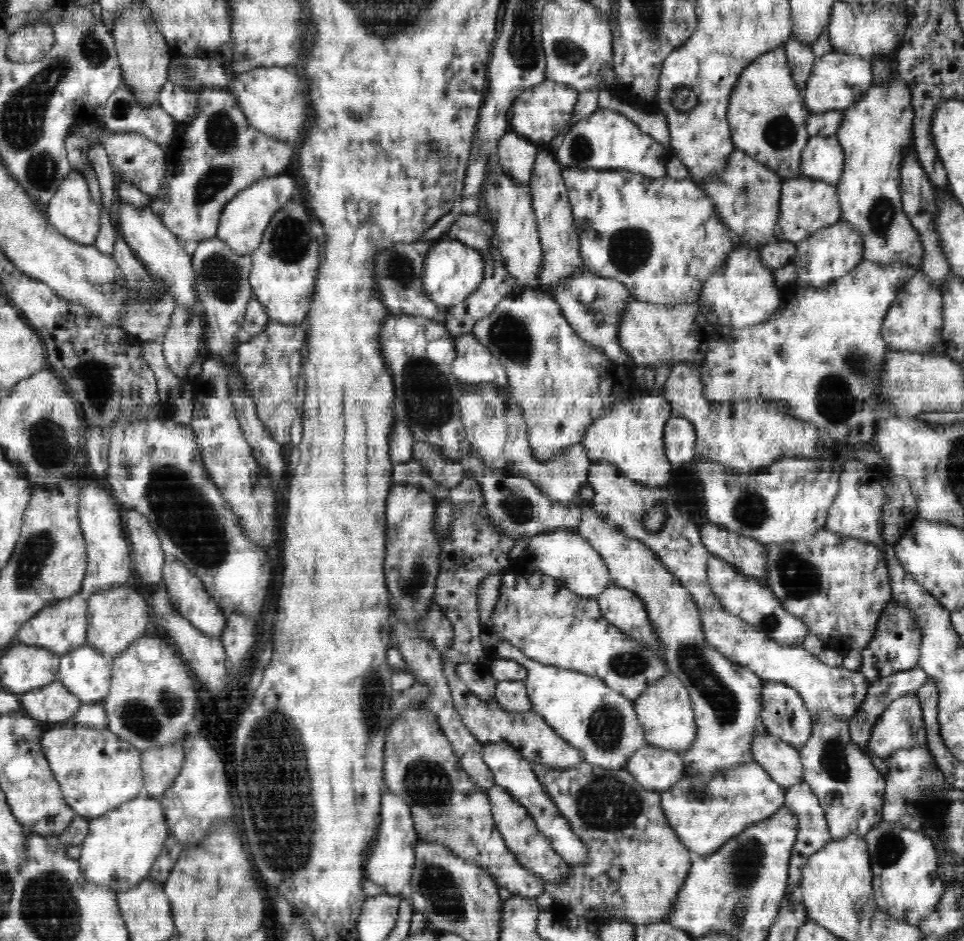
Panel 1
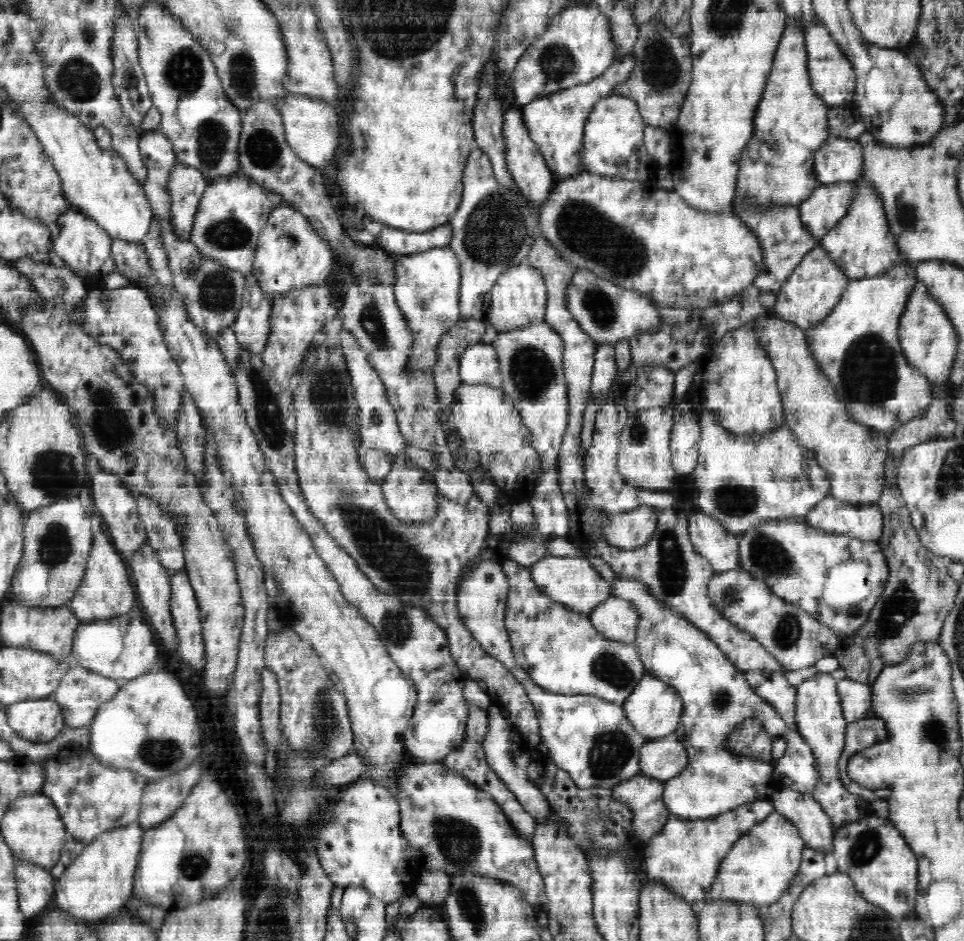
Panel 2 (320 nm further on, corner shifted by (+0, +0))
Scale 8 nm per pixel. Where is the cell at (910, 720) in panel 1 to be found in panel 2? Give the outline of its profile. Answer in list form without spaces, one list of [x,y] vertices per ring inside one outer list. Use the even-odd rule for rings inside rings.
[[[871,715],[860,721],[847,724],[846,742],[837,764],[839,769],[838,778],[848,793],[860,796],[868,803],[881,799],[884,801],[888,800],[891,794],[890,787],[882,787],[876,791],[870,791],[870,789],[864,788],[860,784],[856,785],[855,782],[848,778],[846,767],[849,758],[852,758],[858,751],[866,750],[869,746],[885,741],[887,735],[888,727],[886,727],[886,723]]]

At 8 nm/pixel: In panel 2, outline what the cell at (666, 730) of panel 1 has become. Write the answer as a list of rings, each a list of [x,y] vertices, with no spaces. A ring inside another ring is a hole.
[[[644,674],[627,701],[623,702],[624,713],[636,733],[642,734],[648,740],[656,740],[668,735],[674,735],[681,724],[683,701],[677,691],[667,683],[661,682],[655,675]]]

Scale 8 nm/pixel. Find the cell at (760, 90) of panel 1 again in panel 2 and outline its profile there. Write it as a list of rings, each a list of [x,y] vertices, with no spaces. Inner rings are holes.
[[[787,21],[783,37],[780,39],[772,62],[772,68],[765,83],[764,92],[757,109],[753,112],[753,132],[740,158],[740,171],[736,184],[737,202],[745,202],[747,206],[757,204],[757,208],[770,206],[792,206],[799,208],[810,194],[818,187],[816,175],[813,173],[813,159],[826,139],[828,131],[829,106],[817,96],[810,84],[808,76],[808,51],[805,48],[804,31]]]

